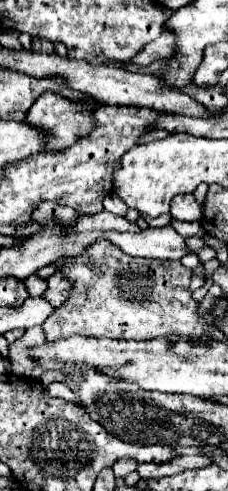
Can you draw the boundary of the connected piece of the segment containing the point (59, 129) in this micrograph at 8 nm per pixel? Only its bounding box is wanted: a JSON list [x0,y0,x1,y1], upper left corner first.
[25,92,91,152]

